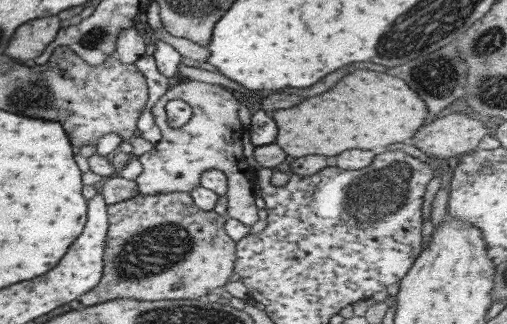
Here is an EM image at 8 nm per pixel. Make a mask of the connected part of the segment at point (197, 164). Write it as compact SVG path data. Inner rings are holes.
M181 81L175 86L171 86L156 102L153 104L152 114L154 123L159 128L161 133L160 140L145 154L136 159L141 164L141 172L134 180L138 186L138 192L141 194L165 194L172 192L188 193L192 188L195 188L199 182L200 174L207 169L217 169L225 175L226 190L225 196L227 199L226 219L234 219L239 221L243 226L251 226L257 222L258 210L253 203L252 187L254 186L254 171L249 168L242 154L241 133L245 129L239 123L237 118L237 102L233 98L231 92L227 89L216 86L214 84L203 83L199 81ZM168 100L183 100L185 104L191 107L191 118L185 125L177 129L171 129L167 125L164 106Z

